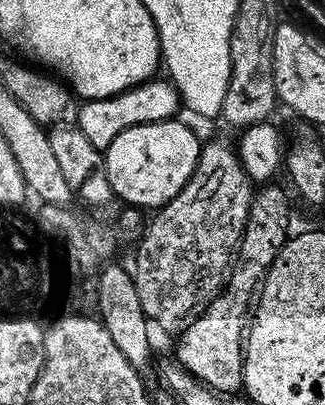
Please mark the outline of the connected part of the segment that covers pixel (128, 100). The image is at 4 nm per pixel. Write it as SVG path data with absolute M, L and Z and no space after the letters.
M159 80L145 81L142 85L135 85L132 89L126 89L105 99L83 101L74 124L81 131L81 135L85 135L85 139L93 143L93 147L106 151L109 143L113 143L113 139L121 135L121 131L129 131L129 127L172 120L178 114L175 112L181 109L181 98L170 80Z

